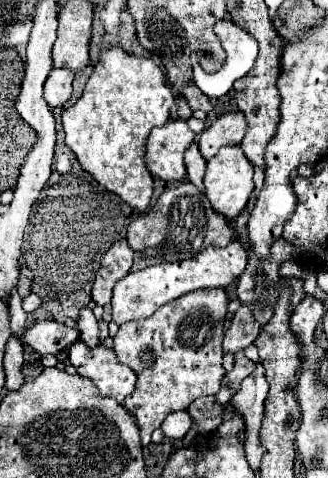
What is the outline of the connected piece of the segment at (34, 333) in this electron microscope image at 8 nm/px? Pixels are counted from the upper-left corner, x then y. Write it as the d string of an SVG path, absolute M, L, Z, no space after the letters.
M39 321L25 331L23 339L39 355L57 355L79 341L79 331L57 321Z

